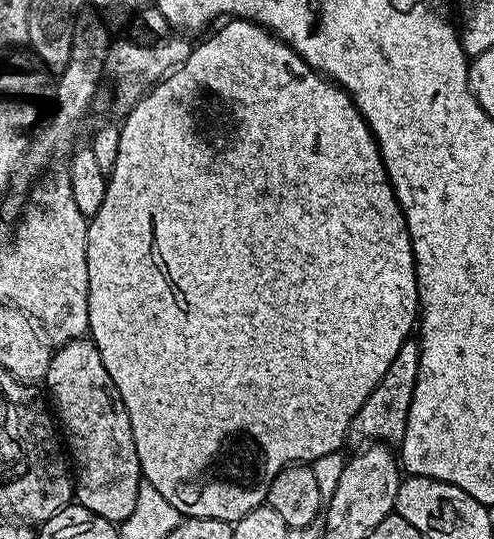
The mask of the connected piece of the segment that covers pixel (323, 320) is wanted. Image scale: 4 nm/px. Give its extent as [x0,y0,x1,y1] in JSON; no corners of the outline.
[87,19,419,522]

